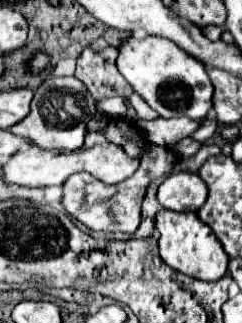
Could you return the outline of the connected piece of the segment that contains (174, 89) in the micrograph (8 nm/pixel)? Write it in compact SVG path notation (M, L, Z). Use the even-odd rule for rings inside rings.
M146 36L144 40L130 38L120 46L116 64L134 92L140 94L162 118L174 118L182 112L192 120L202 120L210 114L214 88L208 80L208 72L204 64L180 50L174 42L158 36Z

